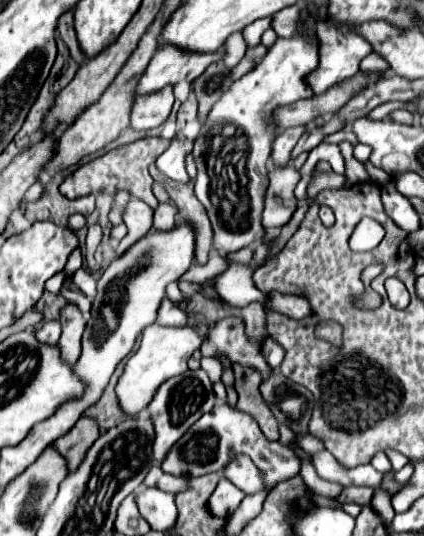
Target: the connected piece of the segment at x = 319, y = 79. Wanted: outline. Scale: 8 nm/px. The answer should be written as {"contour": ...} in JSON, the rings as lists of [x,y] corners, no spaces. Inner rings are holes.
{"contour":[[[329,22],[317,24],[317,38],[319,38],[319,66],[307,76],[307,82],[315,94],[321,94],[327,88],[355,76],[359,72],[359,62],[371,52],[371,44],[367,44],[367,40],[363,40],[357,32],[351,32],[345,26],[333,26]]]}

